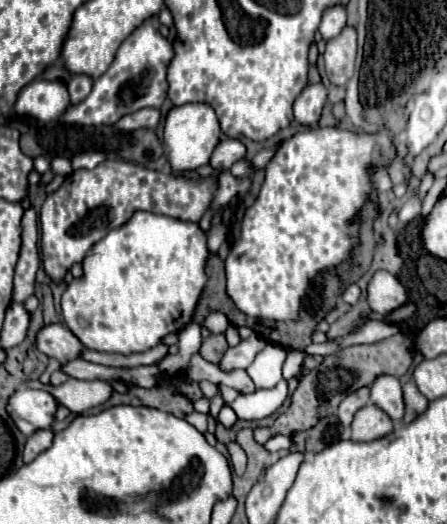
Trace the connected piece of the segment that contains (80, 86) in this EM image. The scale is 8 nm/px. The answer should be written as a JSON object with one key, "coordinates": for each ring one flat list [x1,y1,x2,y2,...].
{"coordinates":[[74,75,70,81,68,81,68,91,70,91,70,101,76,105,80,101,84,101,92,89,92,83,94,79,88,77,88,75]]}

